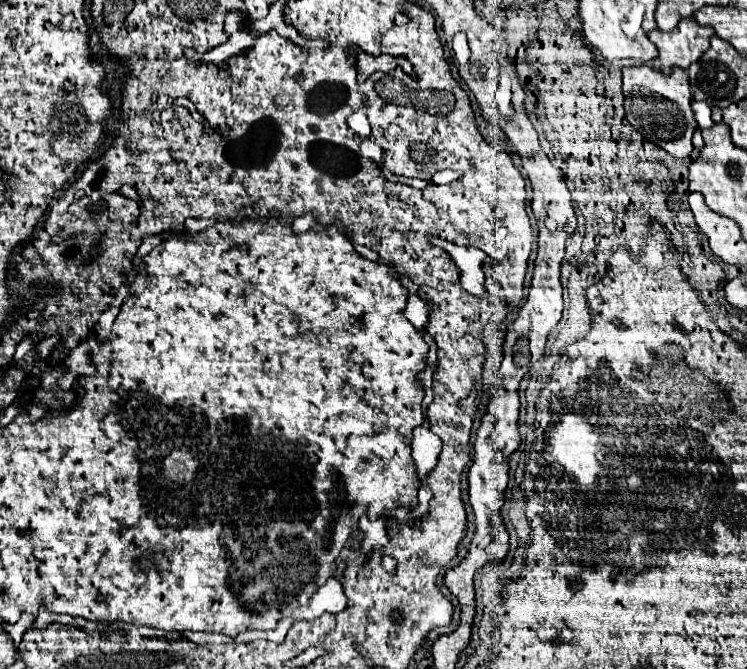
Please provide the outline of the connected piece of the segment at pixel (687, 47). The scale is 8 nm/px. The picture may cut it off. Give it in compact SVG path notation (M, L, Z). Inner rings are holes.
M682 19L674 31L652 31L650 41L658 47L662 71L670 73L674 67L688 69L696 63L702 53L710 47L710 37L714 35L712 27L700 27L694 19Z

